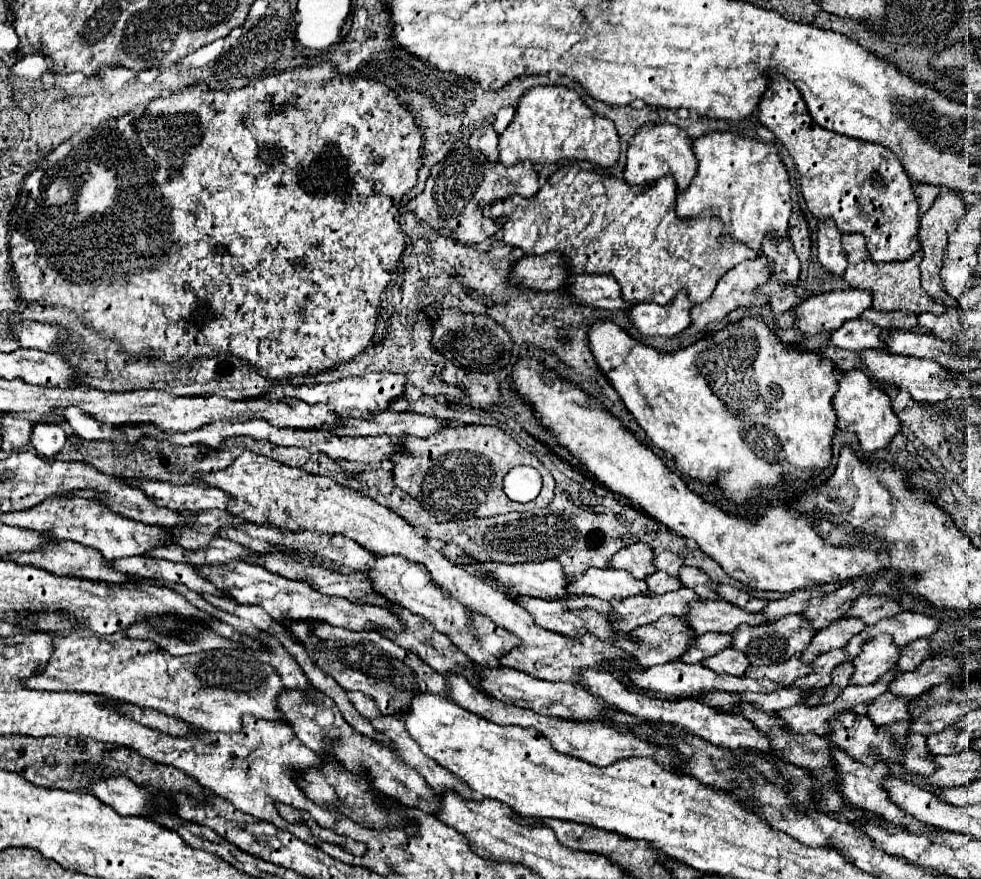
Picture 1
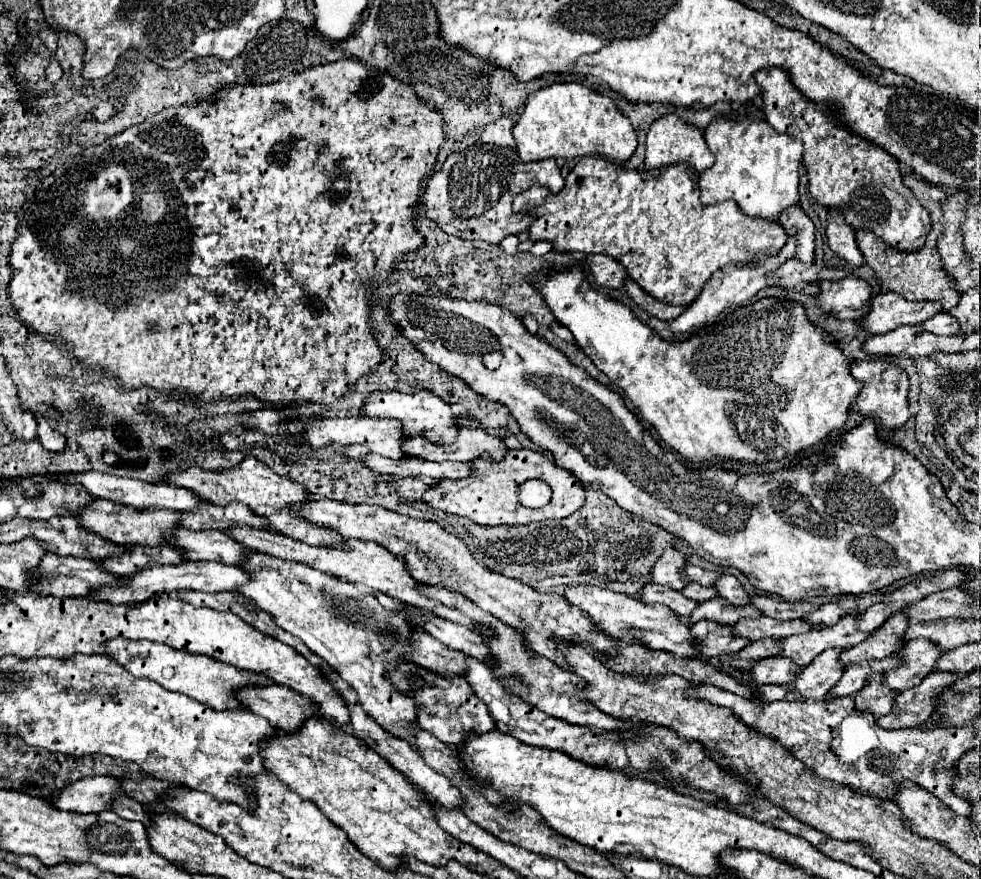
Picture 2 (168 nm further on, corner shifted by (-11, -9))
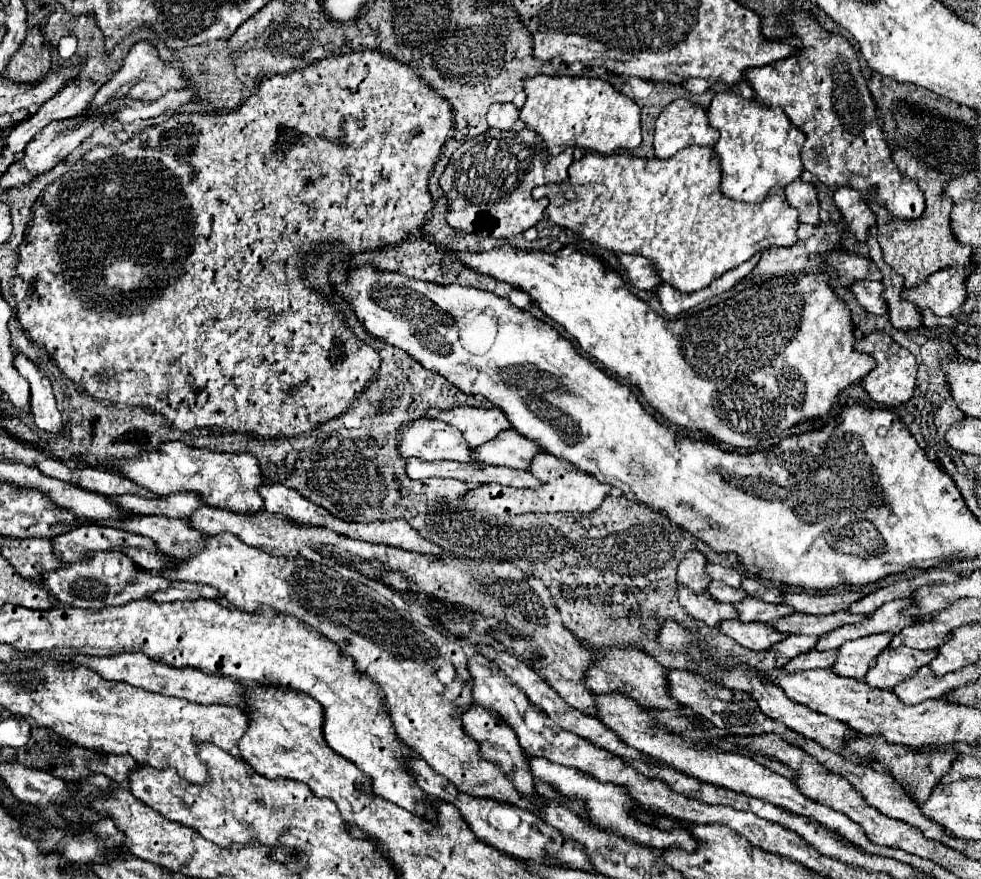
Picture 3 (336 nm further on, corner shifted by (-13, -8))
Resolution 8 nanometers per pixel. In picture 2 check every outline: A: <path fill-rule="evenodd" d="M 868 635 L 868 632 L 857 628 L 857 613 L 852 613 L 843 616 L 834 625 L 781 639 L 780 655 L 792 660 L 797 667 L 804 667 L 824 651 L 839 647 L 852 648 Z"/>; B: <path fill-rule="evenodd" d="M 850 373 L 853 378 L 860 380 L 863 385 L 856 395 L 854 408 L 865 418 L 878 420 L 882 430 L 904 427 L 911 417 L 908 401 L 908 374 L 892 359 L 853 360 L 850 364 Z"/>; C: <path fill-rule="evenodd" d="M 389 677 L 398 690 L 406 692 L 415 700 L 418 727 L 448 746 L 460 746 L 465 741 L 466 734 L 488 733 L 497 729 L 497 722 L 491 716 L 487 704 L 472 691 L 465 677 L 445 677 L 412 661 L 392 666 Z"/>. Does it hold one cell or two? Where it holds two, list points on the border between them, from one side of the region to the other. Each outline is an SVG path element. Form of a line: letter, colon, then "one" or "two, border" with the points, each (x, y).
A: one
B: one
C: one

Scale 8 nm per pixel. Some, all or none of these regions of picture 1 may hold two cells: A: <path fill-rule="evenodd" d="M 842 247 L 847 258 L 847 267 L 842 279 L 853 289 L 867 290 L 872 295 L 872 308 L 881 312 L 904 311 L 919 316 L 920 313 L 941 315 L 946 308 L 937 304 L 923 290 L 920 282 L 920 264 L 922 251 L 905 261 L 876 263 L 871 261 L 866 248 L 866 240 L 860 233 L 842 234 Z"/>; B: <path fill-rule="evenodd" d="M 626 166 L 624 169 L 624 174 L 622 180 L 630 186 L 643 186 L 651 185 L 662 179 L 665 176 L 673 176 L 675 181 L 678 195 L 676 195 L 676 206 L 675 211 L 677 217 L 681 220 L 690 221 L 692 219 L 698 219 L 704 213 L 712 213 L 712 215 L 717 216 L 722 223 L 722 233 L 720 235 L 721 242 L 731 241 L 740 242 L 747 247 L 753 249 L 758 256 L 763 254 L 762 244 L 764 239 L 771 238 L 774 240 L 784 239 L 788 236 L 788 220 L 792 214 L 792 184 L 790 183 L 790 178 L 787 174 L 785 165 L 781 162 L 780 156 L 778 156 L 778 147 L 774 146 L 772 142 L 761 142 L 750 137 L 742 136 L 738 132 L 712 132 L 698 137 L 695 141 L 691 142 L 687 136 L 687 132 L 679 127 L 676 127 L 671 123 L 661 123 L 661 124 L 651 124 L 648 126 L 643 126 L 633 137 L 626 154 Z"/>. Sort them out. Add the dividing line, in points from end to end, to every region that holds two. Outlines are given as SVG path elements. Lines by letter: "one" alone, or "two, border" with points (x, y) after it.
A: one
B: two, border (692, 142), (692, 150), (697, 161), (696, 170), (688, 187), (678, 194)

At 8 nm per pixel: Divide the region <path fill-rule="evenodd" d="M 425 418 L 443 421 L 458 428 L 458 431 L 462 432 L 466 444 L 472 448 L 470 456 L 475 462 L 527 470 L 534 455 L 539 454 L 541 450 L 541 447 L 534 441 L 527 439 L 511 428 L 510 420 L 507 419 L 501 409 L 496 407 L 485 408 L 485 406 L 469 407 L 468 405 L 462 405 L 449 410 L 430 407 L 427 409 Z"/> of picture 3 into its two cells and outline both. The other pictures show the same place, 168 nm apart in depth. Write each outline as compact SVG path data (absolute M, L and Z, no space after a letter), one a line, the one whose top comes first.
M462 405L449 410L430 407L425 418L443 421L458 428L470 448L487 443L502 431L511 429L510 420L496 407Z
M507 429L487 443L472 448L471 459L499 467L527 470L534 455L541 447L531 439L520 435L515 429Z

